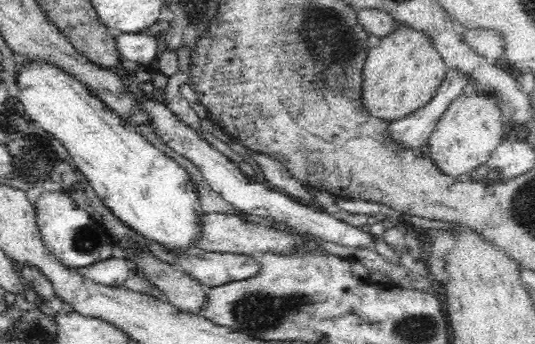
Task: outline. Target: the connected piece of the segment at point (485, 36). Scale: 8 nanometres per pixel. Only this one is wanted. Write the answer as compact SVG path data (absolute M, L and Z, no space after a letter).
M473 27L460 31L465 44L473 47L485 59L497 61L507 54L505 33L487 27Z

